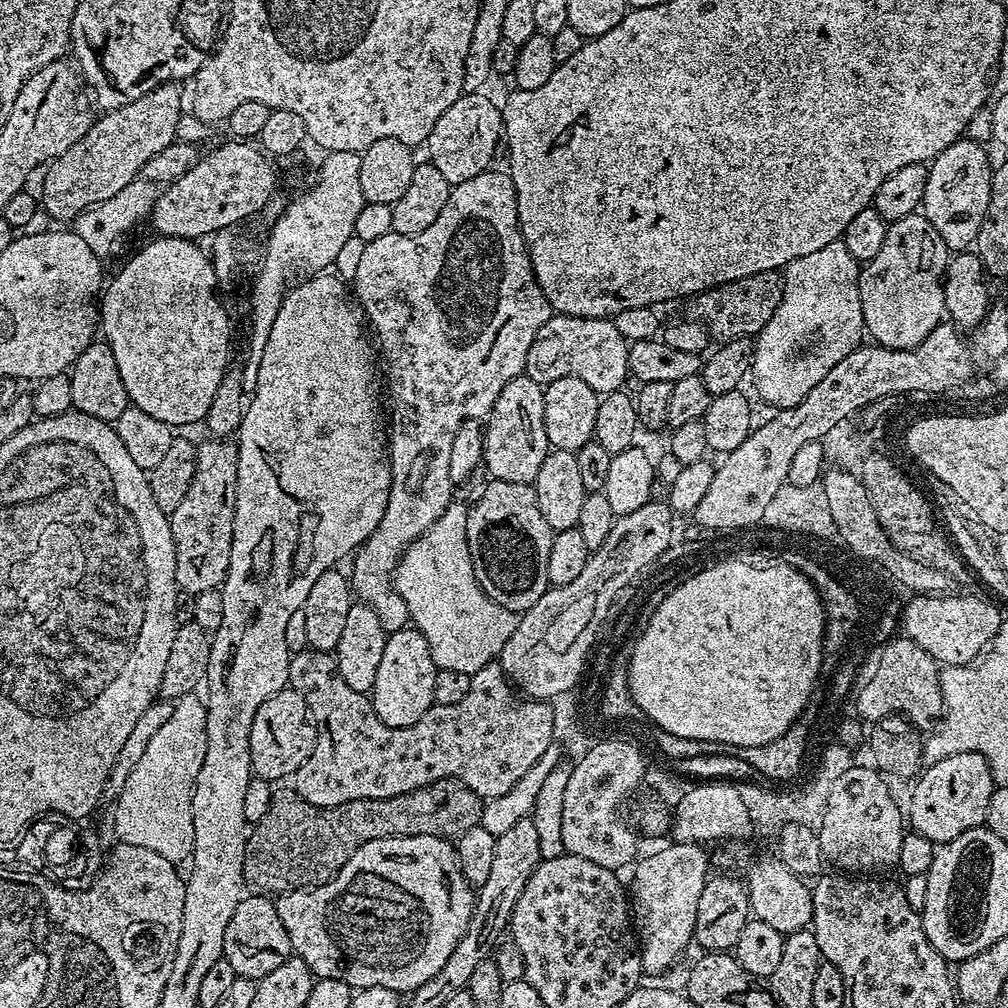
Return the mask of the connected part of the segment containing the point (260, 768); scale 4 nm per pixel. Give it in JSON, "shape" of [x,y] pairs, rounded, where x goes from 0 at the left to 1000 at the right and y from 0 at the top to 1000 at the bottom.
{"shape":[[[287,681],[276,688],[264,692],[252,708],[252,720],[248,730],[250,740],[250,764],[257,773],[275,776],[281,770],[293,771],[297,764],[313,743],[315,722],[306,705],[306,697],[299,687]]]}

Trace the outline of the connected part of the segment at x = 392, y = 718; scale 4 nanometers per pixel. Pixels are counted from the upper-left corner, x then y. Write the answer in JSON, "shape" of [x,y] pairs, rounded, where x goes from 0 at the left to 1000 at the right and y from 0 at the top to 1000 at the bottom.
{"shape":[[[406,621],[388,628],[376,662],[376,671],[371,675],[367,688],[375,712],[379,712],[383,720],[392,722],[411,720],[411,716],[415,716],[415,712],[419,712],[419,708],[423,708],[423,704],[433,697],[431,679],[434,666],[427,637],[416,623]]]}

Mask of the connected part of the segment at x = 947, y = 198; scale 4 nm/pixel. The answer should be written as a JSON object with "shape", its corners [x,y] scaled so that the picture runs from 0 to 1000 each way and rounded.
{"shape":[[[953,137],[947,139],[938,149],[932,151],[921,163],[921,176],[915,213],[927,224],[935,236],[935,240],[942,248],[960,248],[967,243],[968,233],[974,224],[974,216],[978,216],[978,208],[982,204],[982,185],[984,184],[985,164],[980,163],[977,144],[967,143],[964,139]]]}

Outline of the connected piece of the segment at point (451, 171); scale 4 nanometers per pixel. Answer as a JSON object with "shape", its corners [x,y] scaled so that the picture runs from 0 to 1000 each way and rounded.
{"shape":[[[479,90],[460,91],[450,105],[431,121],[431,129],[427,129],[423,140],[424,158],[435,165],[444,183],[457,183],[462,177],[470,177],[489,166],[492,146],[498,143],[498,107],[480,94]]]}

